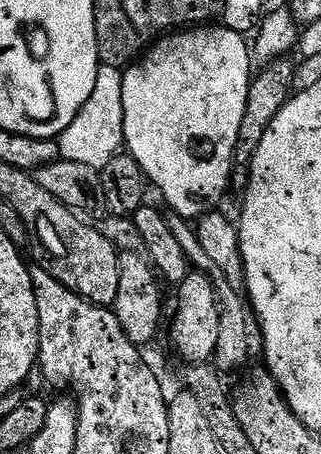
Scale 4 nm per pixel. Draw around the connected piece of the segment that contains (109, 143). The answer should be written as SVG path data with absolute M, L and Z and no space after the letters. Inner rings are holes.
M100 66L97 73L97 85L93 85L93 93L89 93L89 101L73 117L69 129L65 129L58 137L59 154L69 161L77 161L77 165L89 165L89 169L100 171L124 146L123 141L123 106L121 105L121 85L123 71L118 67Z

